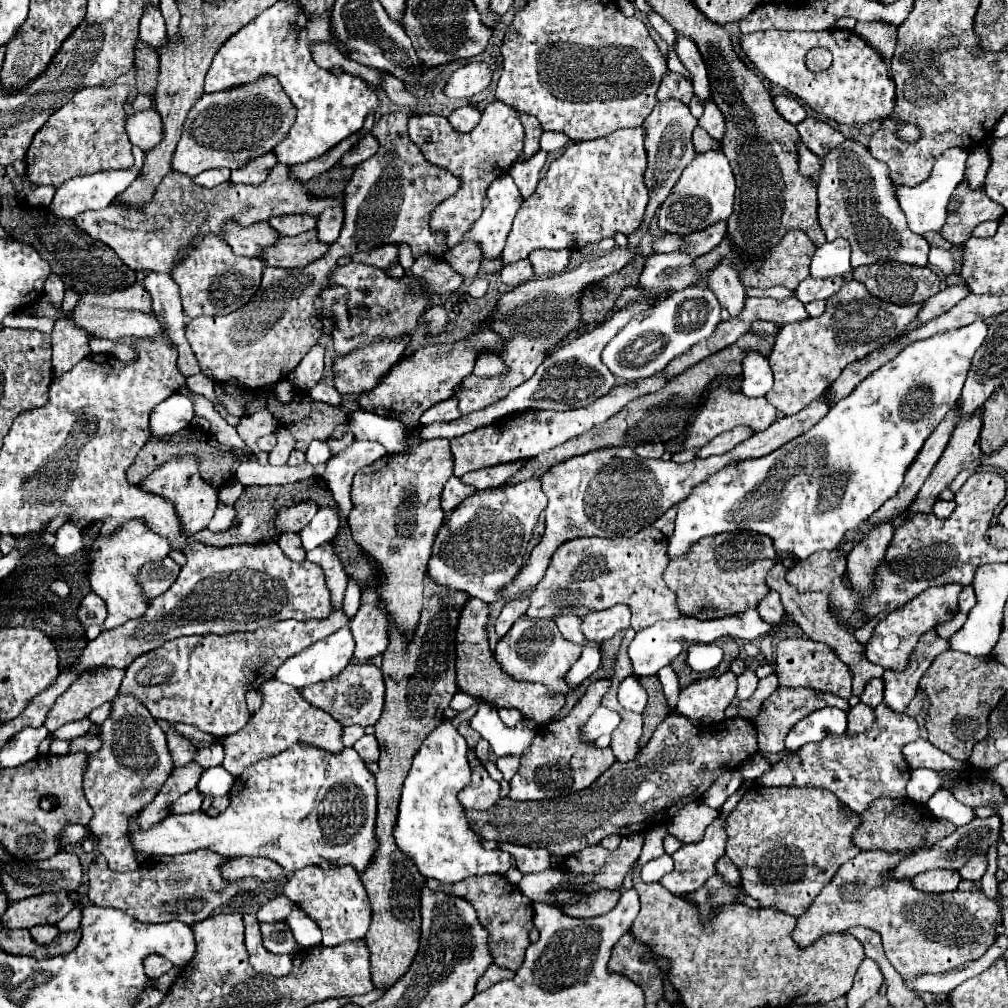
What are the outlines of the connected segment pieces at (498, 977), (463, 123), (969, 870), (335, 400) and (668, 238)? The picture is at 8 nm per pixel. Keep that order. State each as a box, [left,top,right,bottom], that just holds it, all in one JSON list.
[[477,964,515,992],[449,106,481,132],[959,856,987,882],[309,382,341,406],[653,234,683,252]]

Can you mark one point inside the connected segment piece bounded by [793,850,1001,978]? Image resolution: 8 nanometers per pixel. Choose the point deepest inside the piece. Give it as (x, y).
(922, 933)

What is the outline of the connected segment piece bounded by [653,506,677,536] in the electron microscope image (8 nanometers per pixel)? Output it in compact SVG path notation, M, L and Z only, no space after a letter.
M675 506L673 510L667 510L661 518L657 518L657 522L653 524L657 530L661 530L665 536L671 536L673 534L673 526L675 526Z

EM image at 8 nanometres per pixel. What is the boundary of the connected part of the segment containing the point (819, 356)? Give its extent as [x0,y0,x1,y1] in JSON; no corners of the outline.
[765,280,921,414]

